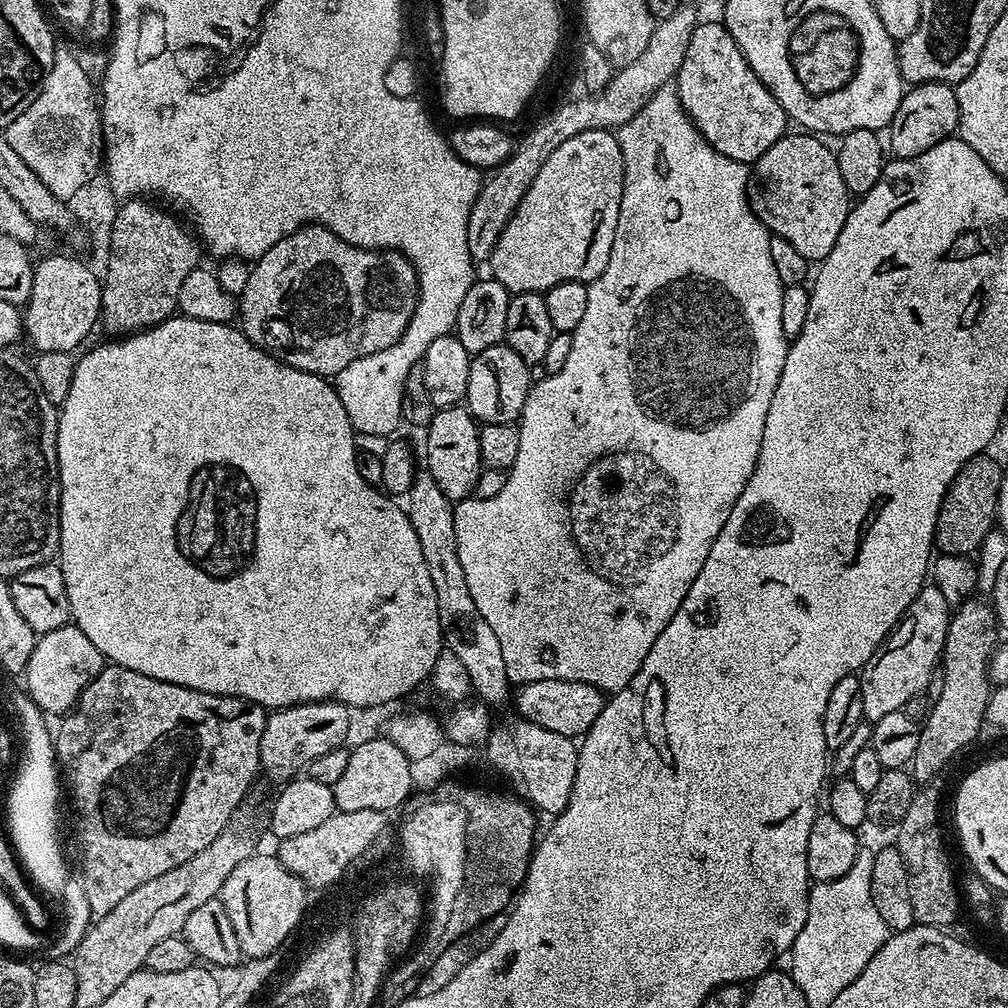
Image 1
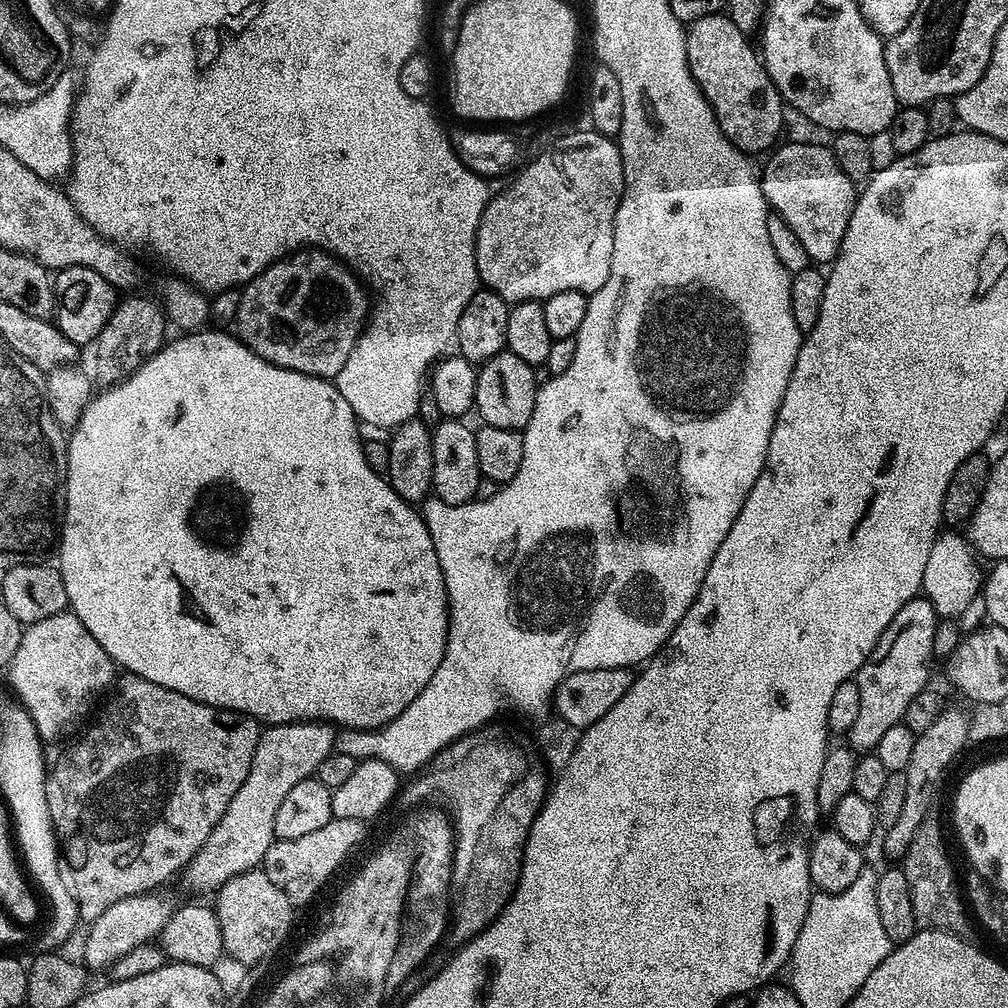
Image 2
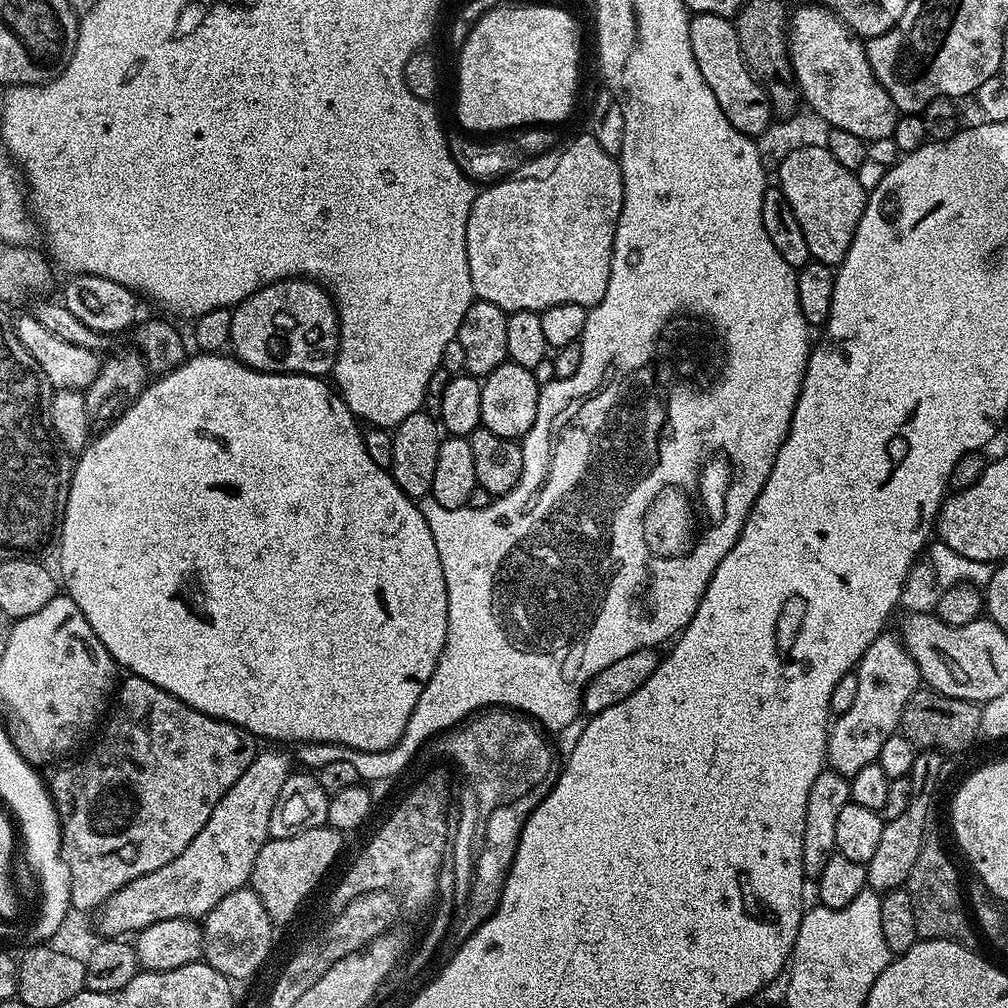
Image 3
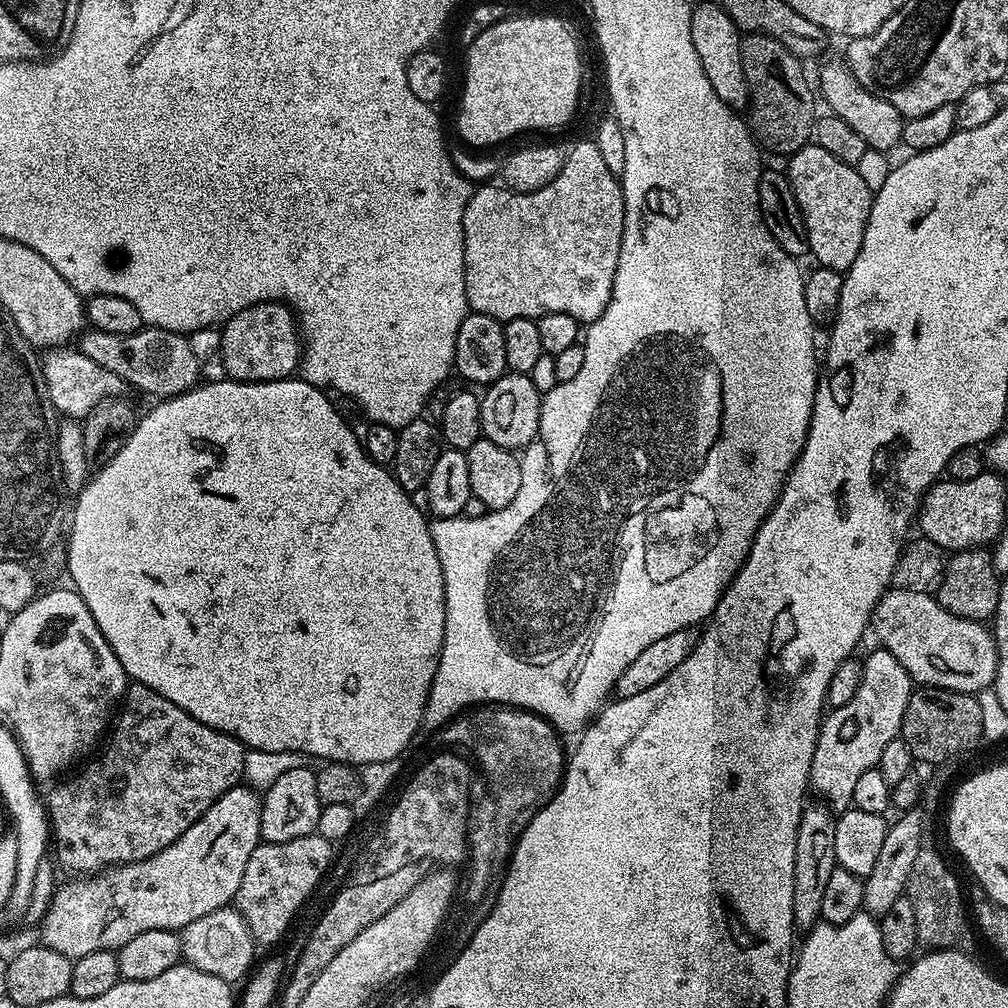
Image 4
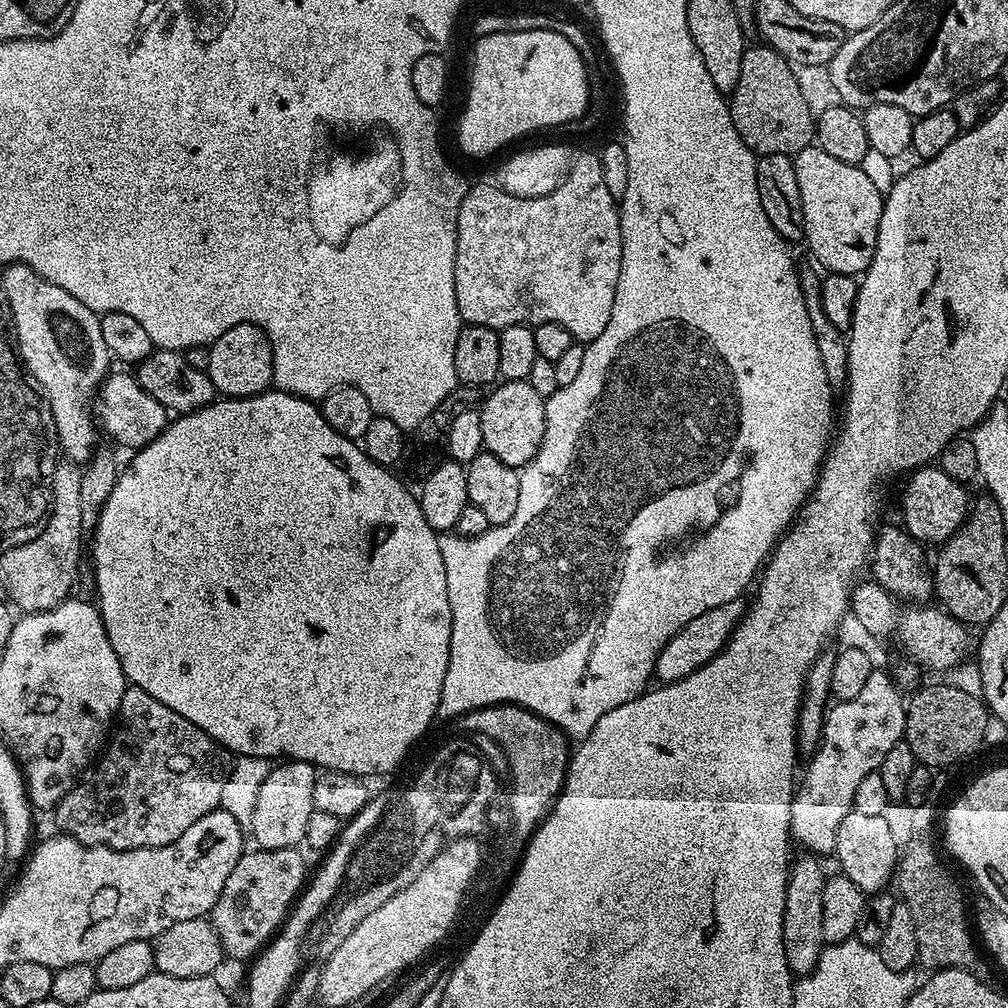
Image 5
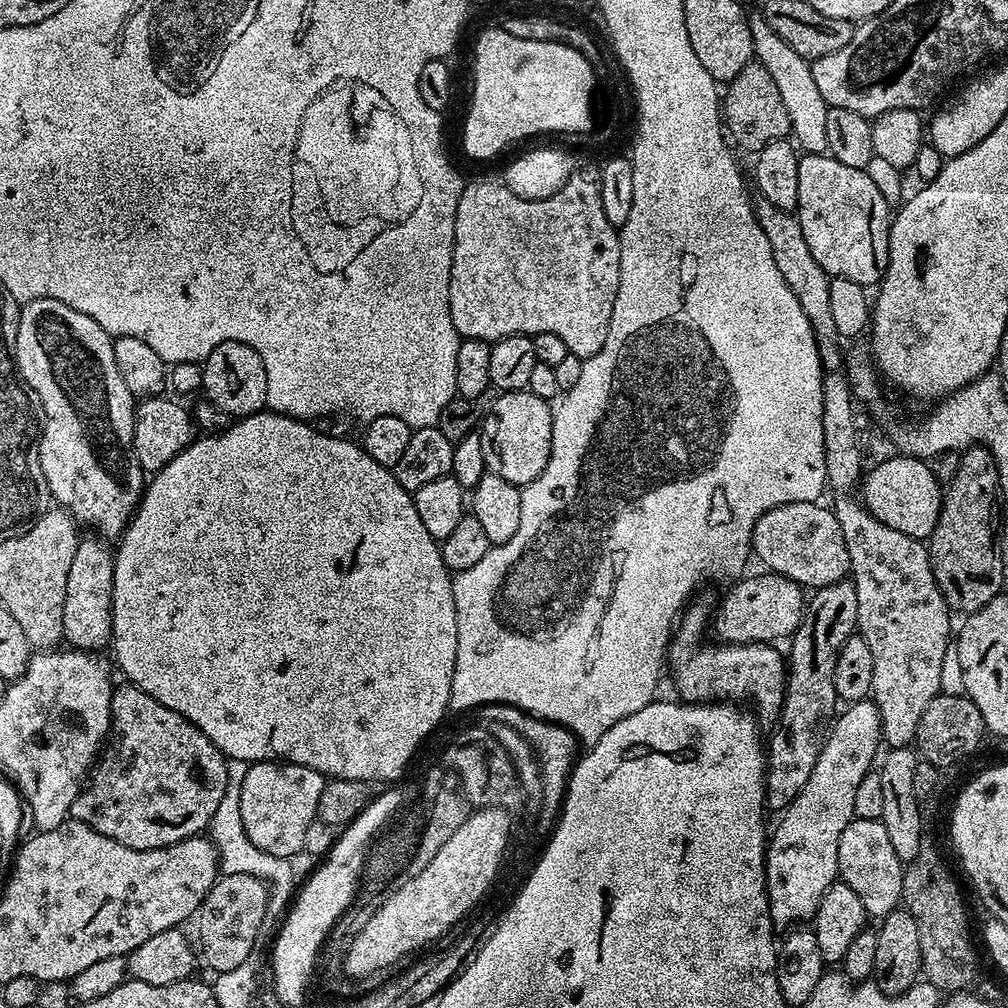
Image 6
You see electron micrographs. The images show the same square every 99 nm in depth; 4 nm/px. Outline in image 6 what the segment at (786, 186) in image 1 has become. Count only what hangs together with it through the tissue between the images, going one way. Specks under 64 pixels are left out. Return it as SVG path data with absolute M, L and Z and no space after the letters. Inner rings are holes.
M804 154L798 164L798 196L794 214L802 226L806 246L814 254L814 262L826 270L829 277L850 278L865 286L879 285L888 268L888 230L890 227L890 206L882 198L878 186L870 182L867 171L854 166L842 166L833 156L827 154Z

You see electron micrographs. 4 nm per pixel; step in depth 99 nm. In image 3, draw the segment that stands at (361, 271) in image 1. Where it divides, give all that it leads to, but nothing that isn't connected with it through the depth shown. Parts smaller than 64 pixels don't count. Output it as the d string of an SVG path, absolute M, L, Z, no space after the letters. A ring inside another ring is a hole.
M307 278L279 280L259 288L232 309L230 348L237 360L255 372L327 377L340 345L338 309L327 288Z

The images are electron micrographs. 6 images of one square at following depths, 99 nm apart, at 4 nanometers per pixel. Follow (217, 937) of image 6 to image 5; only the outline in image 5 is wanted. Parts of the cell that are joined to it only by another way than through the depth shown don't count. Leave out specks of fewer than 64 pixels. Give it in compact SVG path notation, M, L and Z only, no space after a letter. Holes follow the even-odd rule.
M299 847L245 851L222 886L210 919L224 942L225 953L236 960L255 957L276 936L306 884L304 856Z

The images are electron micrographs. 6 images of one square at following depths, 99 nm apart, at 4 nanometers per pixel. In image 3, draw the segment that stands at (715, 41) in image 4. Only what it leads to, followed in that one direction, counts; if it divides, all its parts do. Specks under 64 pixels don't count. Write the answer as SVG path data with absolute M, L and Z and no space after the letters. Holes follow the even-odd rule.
M714 14L693 15L688 21L688 29L694 62L698 62L698 70L702 70L706 86L710 86L718 106L722 106L722 114L730 118L730 126L734 126L734 130L753 138L760 137L773 123L774 109L769 89L748 69L738 42L735 23Z

